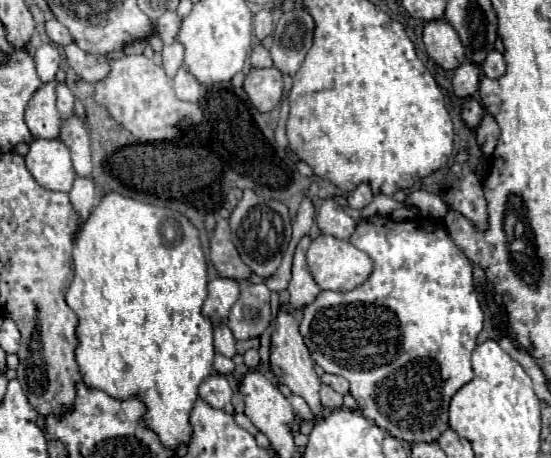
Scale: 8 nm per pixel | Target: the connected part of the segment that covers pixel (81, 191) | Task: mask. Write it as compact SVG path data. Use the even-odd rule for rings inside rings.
M76 178L74 186L70 190L70 202L72 202L74 210L78 212L80 226L82 226L88 220L94 206L98 204L98 192L96 192L94 182L90 178Z

